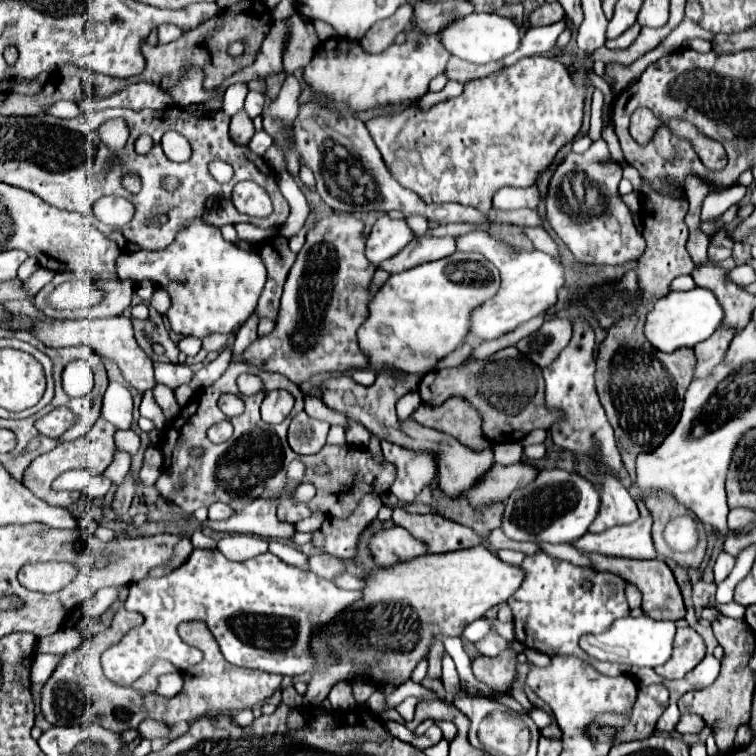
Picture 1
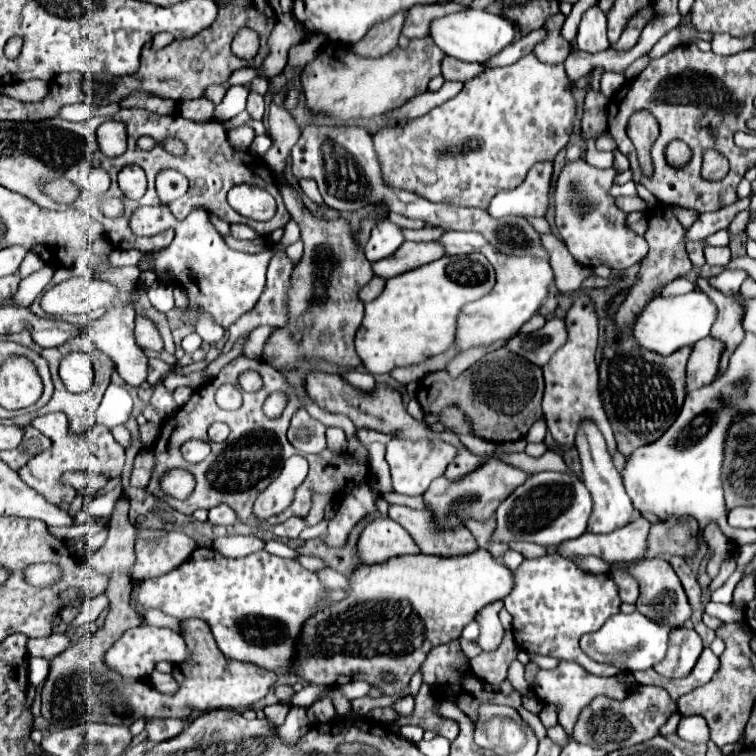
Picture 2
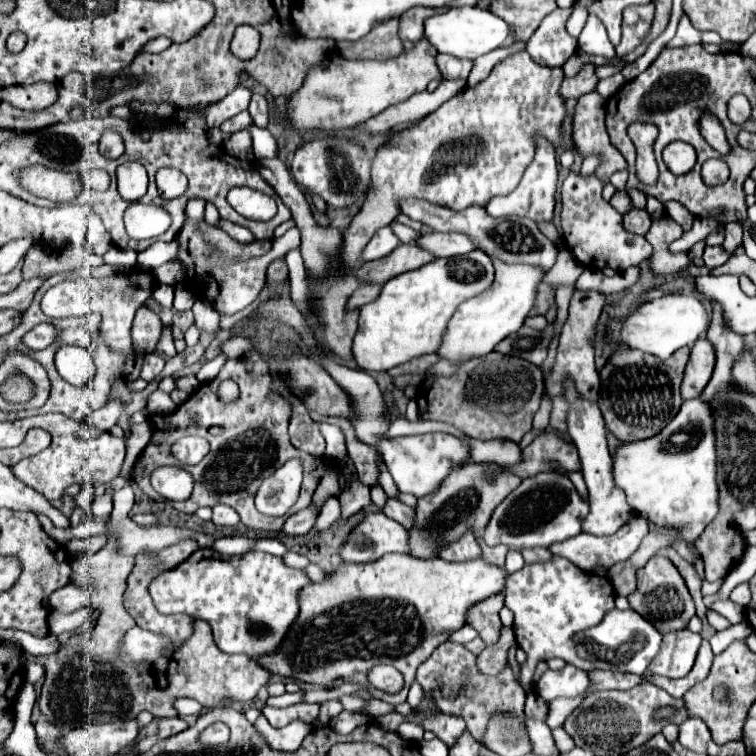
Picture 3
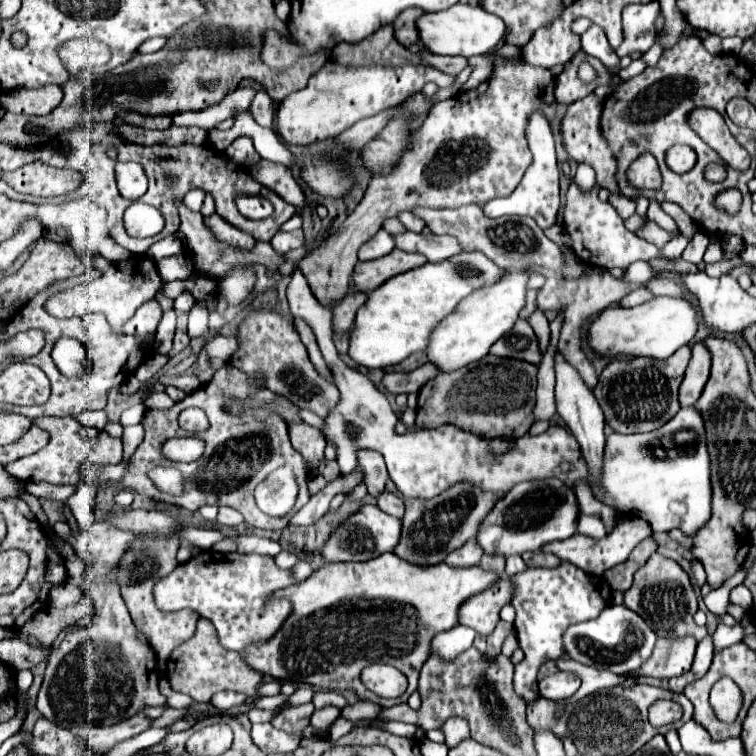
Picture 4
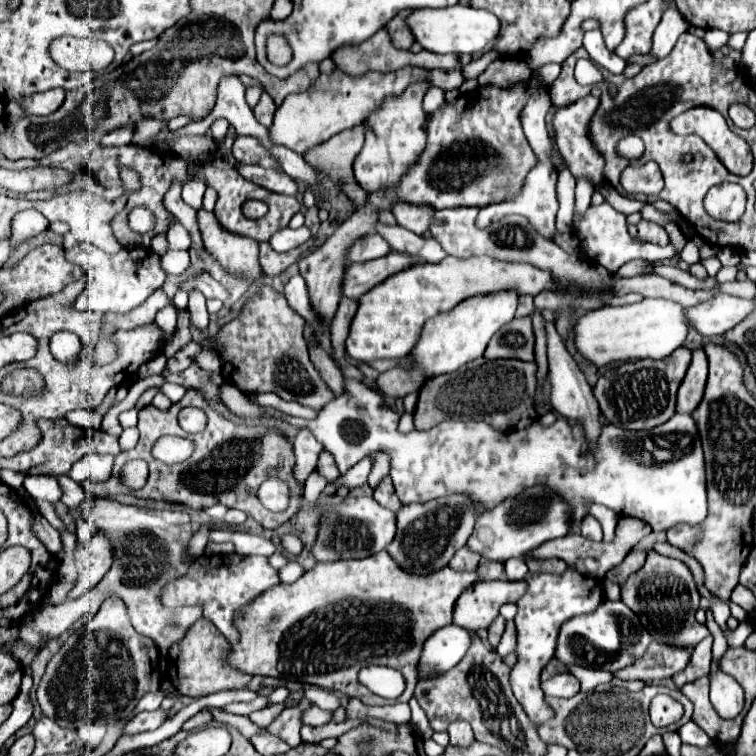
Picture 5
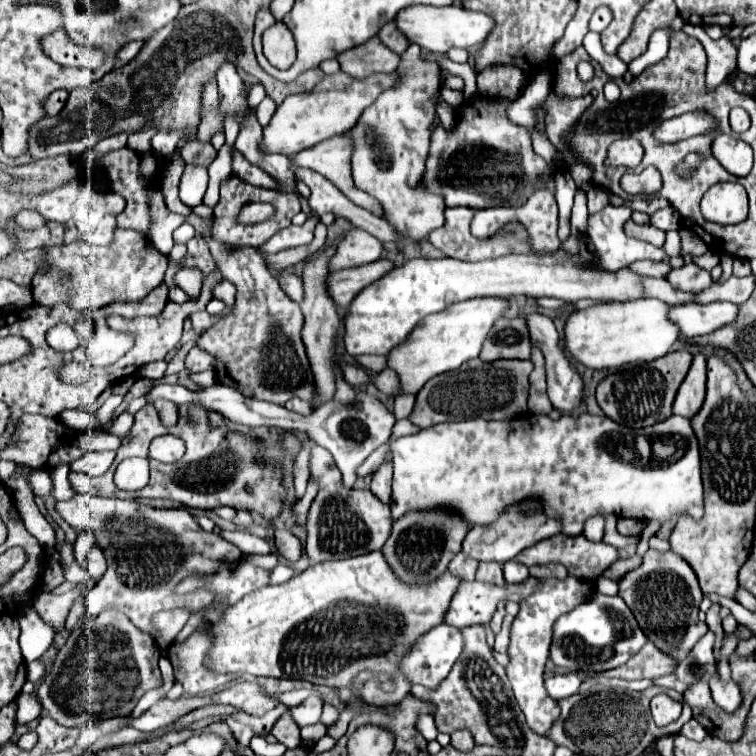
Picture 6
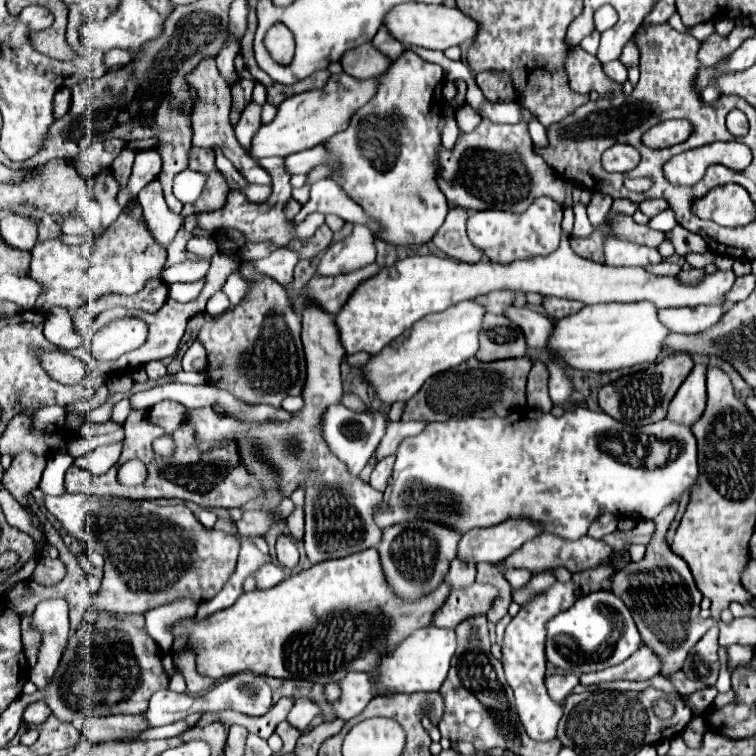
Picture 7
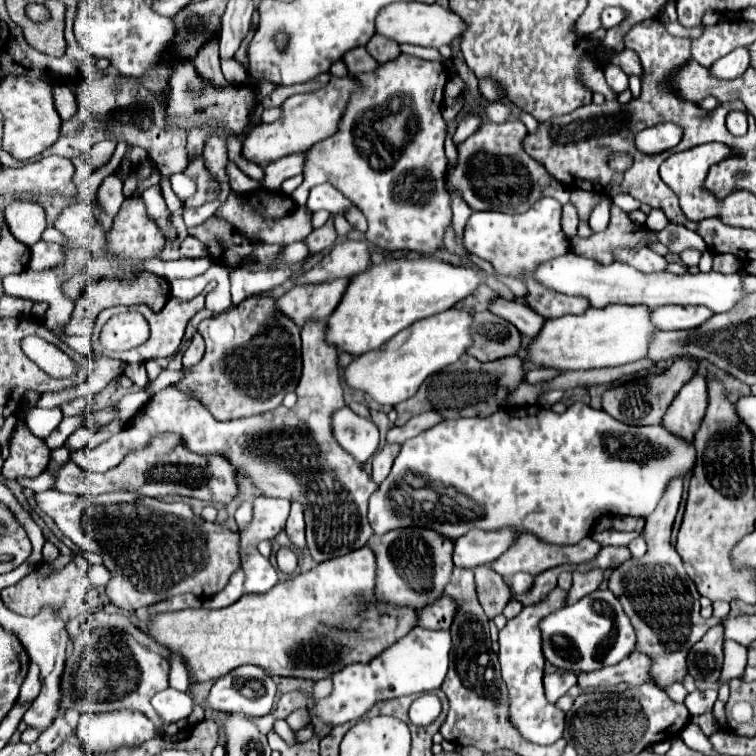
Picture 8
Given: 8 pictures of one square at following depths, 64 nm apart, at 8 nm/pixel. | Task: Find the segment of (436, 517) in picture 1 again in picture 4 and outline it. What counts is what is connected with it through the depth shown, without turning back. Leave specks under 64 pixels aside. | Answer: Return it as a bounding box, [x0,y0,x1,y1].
[376,488,482,568]

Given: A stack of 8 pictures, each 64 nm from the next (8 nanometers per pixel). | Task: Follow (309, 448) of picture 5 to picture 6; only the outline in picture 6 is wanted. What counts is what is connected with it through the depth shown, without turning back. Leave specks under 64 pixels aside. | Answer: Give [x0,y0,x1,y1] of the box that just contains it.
[294,440,312,500]

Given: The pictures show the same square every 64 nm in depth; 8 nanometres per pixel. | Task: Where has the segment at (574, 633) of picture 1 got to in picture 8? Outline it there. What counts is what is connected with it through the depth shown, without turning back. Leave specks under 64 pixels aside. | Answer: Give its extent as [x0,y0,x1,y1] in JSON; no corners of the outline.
[498,588,566,746]

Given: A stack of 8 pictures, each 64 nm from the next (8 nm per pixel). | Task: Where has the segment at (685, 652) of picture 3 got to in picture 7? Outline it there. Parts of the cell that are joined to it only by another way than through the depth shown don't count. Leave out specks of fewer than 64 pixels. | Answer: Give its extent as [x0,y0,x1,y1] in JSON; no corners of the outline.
[580,646,660,686]

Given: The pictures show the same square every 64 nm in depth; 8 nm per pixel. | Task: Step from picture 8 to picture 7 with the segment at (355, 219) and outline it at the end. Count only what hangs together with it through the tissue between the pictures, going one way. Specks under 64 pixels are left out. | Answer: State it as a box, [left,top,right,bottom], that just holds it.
[316,224,376,276]

